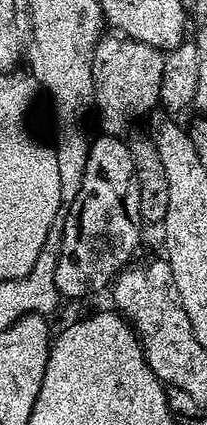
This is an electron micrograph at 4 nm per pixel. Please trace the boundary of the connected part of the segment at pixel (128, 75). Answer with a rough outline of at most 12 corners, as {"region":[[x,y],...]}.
{"region":[[116,32],[93,53],[101,130],[124,135],[161,97],[165,54]]}

